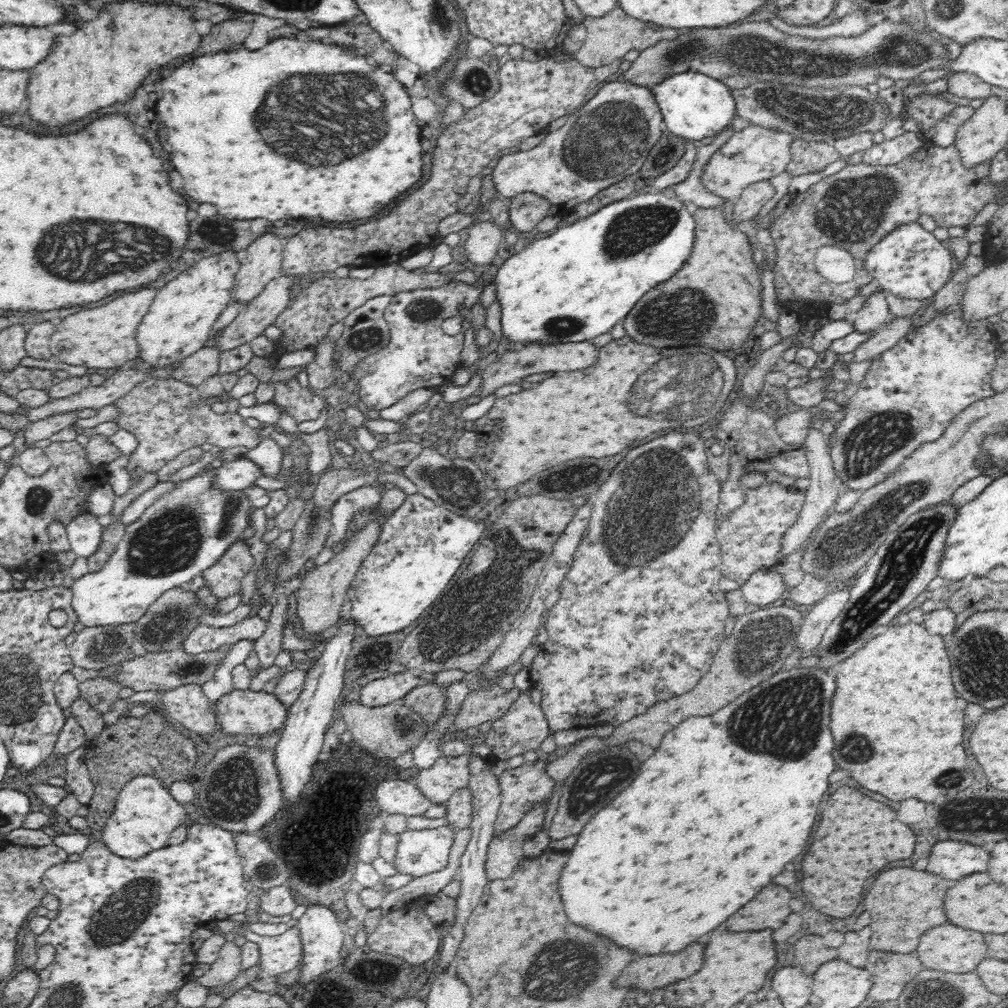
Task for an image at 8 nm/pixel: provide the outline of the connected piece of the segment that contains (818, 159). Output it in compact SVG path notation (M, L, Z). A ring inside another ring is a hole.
M794 139L791 144L791 161L786 171L792 176L823 170L828 164L842 158L832 142Z

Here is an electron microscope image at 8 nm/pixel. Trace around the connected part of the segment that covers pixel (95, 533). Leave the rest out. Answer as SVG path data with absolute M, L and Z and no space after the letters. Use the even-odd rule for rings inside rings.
M89 512L76 517L67 525L70 550L78 557L88 558L98 550L102 542L103 527L98 523L97 516Z

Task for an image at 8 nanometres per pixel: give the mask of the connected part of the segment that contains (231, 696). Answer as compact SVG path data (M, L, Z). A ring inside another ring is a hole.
M233 689L221 696L214 704L215 721L221 734L236 734L245 738L249 734L264 734L279 730L287 720L287 707L274 693L252 691L252 689Z

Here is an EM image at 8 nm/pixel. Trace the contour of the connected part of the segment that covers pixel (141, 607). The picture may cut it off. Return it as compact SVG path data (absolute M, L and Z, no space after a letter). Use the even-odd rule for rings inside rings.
M217 469L201 470L188 480L182 480L174 490L162 494L152 506L129 526L126 526L124 537L101 570L88 572L77 578L71 586L73 590L71 606L77 620L85 627L119 625L135 623L140 620L152 606L171 588L188 586L190 581L216 564L220 557L238 540L244 540L243 533L250 526L251 505L246 493L240 490L225 492L215 490L213 483Z

